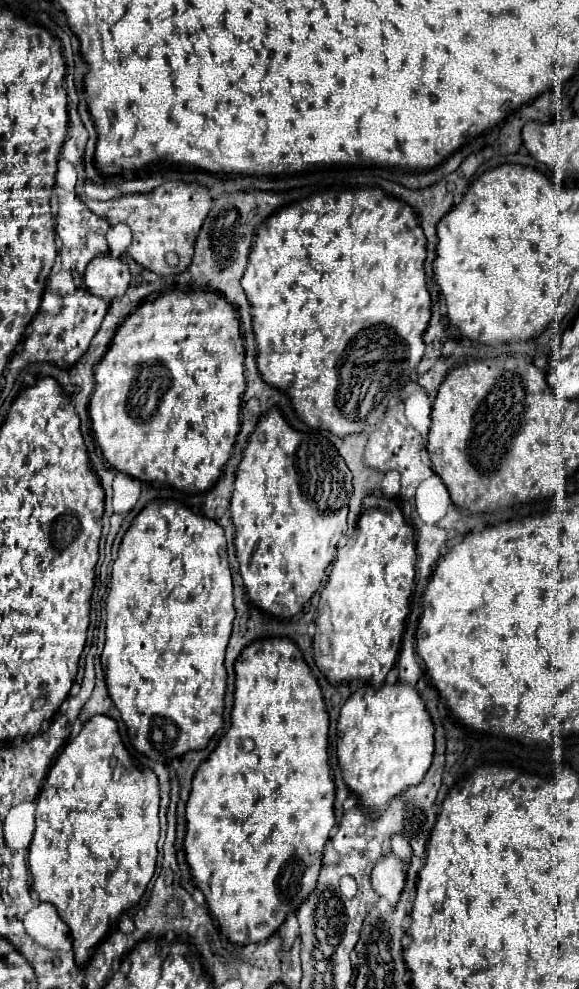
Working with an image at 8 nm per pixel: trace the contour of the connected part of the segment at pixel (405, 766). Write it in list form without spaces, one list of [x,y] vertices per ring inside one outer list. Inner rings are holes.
[[[396,681],[394,685],[384,683],[382,687],[372,687],[364,683],[356,693],[348,697],[342,705],[338,719],[338,759],[342,767],[342,775],[352,793],[358,795],[360,803],[366,805],[372,813],[380,813],[392,797],[396,797],[402,789],[416,785],[422,781],[426,771],[430,769],[434,753],[434,723],[426,709],[426,701],[420,691],[404,681]]]

